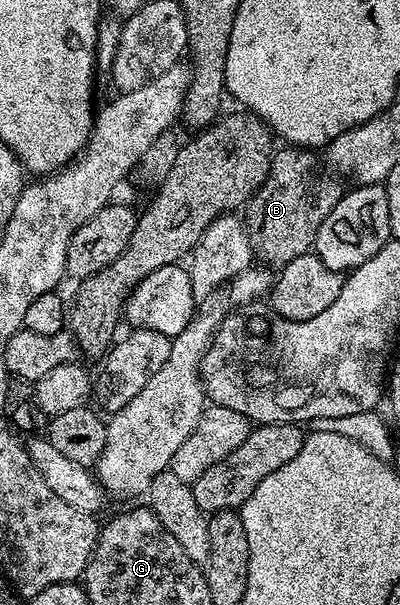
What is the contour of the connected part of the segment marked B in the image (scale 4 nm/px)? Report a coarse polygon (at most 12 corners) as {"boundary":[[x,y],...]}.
{"boundary":[[273,151],[246,205],[255,259],[313,251],[346,191],[315,151]]}

